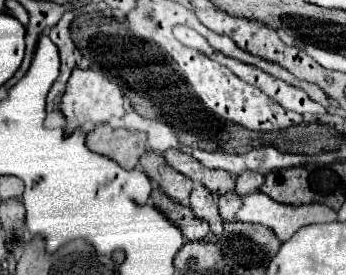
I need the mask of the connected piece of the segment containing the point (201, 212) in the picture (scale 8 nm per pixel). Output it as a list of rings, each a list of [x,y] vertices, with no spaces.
[[[196,184],[194,190],[192,190],[192,194],[190,194],[190,208],[192,208],[192,212],[194,212],[196,218],[206,220],[210,224],[210,230],[216,236],[222,234],[224,222],[220,218],[216,200],[214,200],[214,196],[206,188],[202,188],[202,184]]]

